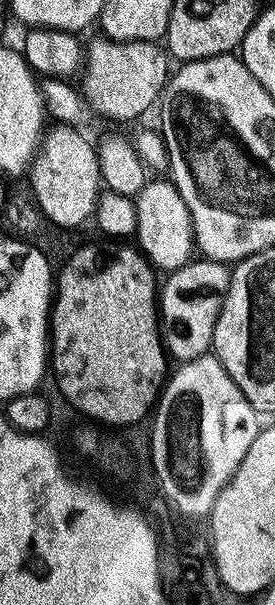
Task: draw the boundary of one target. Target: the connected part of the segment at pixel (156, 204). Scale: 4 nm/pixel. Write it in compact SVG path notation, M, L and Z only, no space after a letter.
M147 179L136 197L138 210L138 226L136 244L155 269L169 274L189 264L195 251L194 227L188 214L188 206L184 206L184 198L180 198L180 190L176 190L174 181Z

